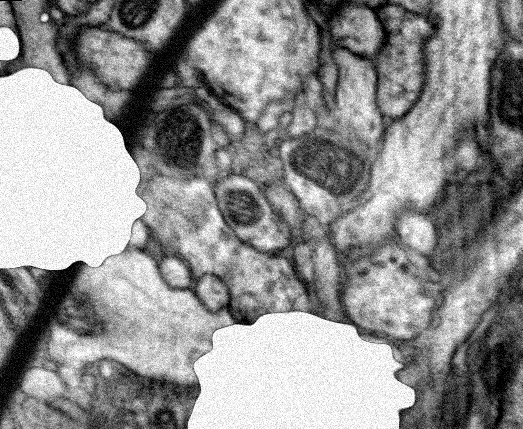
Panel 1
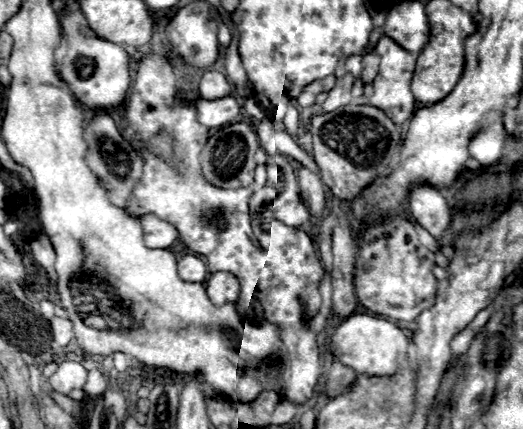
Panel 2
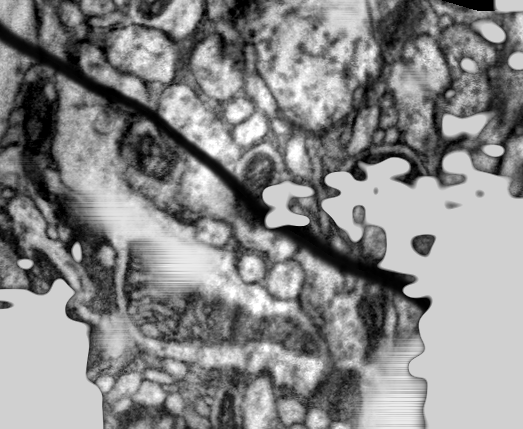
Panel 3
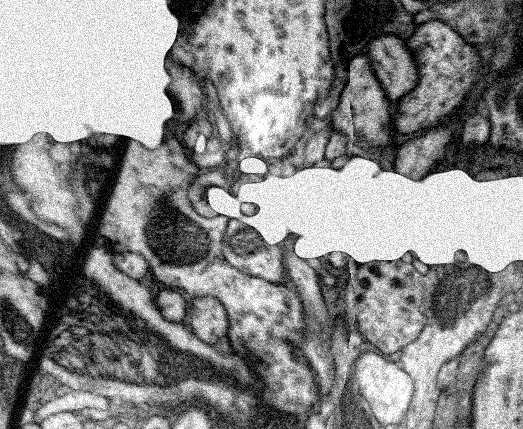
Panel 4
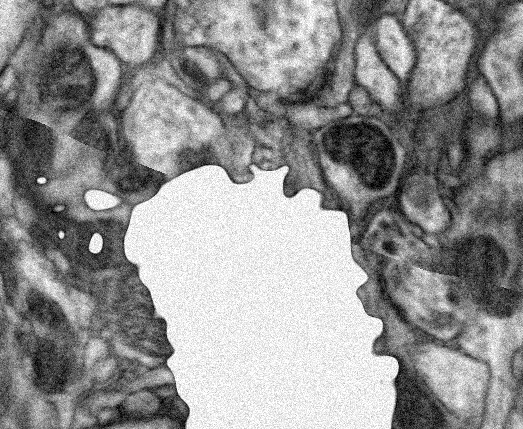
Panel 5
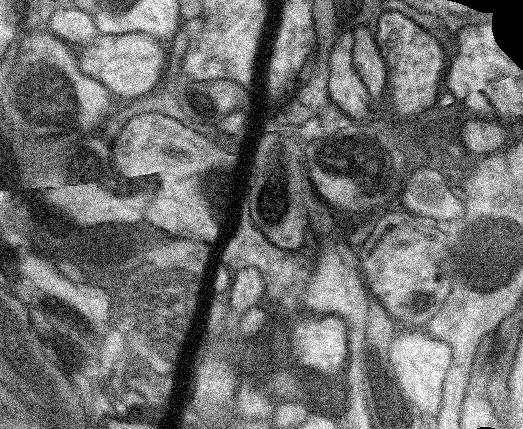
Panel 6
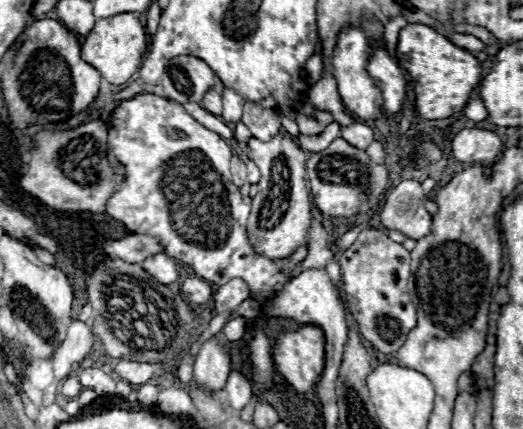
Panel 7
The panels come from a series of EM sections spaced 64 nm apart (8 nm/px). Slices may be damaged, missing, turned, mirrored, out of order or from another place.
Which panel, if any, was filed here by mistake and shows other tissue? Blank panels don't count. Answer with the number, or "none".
none

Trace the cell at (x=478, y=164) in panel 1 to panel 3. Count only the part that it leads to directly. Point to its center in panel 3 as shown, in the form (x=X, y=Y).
(x=518, y=152)

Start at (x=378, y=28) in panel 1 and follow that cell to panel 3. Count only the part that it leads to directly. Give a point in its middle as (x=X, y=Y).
(x=422, y=56)

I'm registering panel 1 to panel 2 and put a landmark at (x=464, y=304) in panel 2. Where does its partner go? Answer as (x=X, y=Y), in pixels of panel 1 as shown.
(x=461, y=319)

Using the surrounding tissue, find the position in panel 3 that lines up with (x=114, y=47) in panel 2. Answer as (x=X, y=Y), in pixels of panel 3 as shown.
(x=137, y=85)

